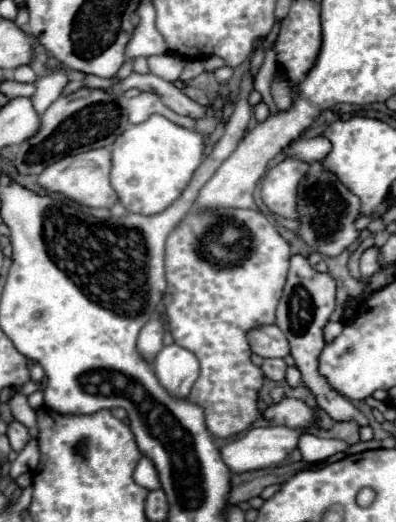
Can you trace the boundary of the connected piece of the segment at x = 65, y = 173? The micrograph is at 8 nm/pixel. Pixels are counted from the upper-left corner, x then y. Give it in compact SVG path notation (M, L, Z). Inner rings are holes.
M95 149L85 155L75 155L75 157L63 157L55 161L55 165L49 165L37 181L47 189L47 191L57 191L63 193L65 197L77 201L79 205L85 207L105 207L111 209L117 203L117 193L109 183L109 167L111 167L111 155L107 149Z

